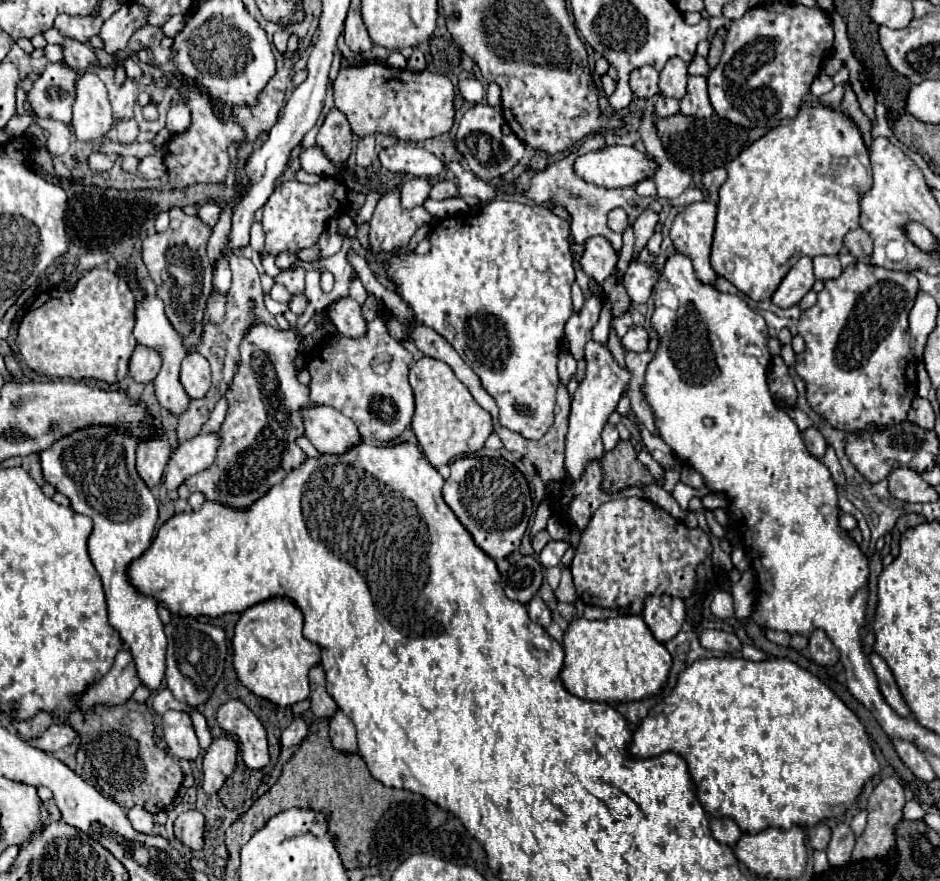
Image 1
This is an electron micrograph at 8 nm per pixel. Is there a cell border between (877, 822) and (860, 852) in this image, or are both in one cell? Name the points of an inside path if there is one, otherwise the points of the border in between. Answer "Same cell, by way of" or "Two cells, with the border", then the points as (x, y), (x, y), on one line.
Same cell, by way of (873, 841)

